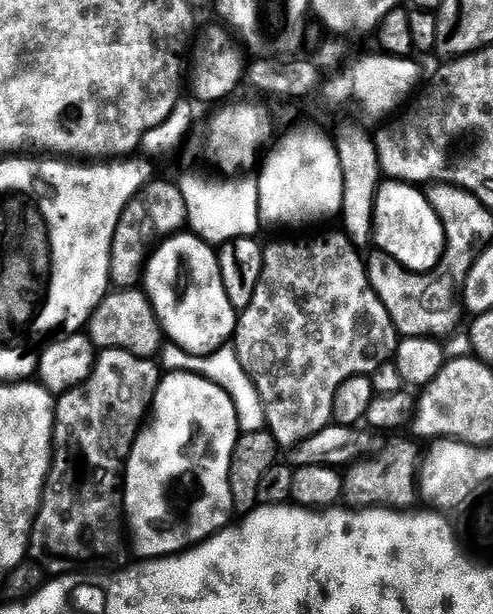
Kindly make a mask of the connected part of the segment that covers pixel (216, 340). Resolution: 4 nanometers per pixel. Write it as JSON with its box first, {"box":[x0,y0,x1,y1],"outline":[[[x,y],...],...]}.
{"box":[143,235,239,356],"outline":[[[197,235],[170,236],[154,248],[145,265],[143,291],[153,303],[162,333],[184,352],[210,356],[232,341],[239,312],[231,306],[227,290],[223,290],[217,252]]]}

